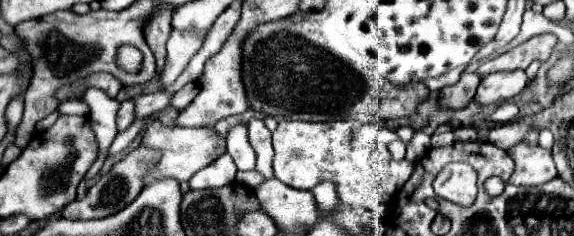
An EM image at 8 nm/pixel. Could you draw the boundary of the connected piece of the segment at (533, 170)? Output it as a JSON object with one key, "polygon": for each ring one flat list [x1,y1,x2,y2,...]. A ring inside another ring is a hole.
{"polygon":[[522,141,510,147,508,155,516,163,516,171,512,177,514,185,540,185,550,181,552,177,558,177,550,149]]}

